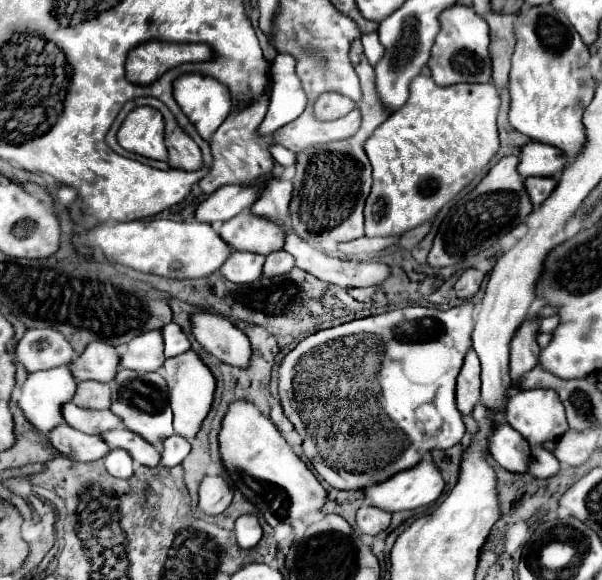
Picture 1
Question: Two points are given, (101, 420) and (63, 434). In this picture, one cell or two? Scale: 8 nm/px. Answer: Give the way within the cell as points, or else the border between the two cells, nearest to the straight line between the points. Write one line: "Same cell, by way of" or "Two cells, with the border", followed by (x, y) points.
Two cells, with the border (64, 422), (68, 423), (71, 427), (73, 427), (73, 429), (76, 429), (77, 431), (82, 431), (83, 433), (88, 433), (89, 435), (100, 435)

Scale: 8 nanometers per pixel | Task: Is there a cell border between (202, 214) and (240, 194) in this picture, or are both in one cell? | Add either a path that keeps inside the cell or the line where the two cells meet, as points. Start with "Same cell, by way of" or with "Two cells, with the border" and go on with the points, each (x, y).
Same cell, by way of (222, 215)

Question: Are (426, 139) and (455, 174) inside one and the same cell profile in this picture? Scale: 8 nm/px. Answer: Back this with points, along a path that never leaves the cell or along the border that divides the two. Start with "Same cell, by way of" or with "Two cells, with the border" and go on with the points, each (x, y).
Same cell, by way of (444, 158), (452, 158)

